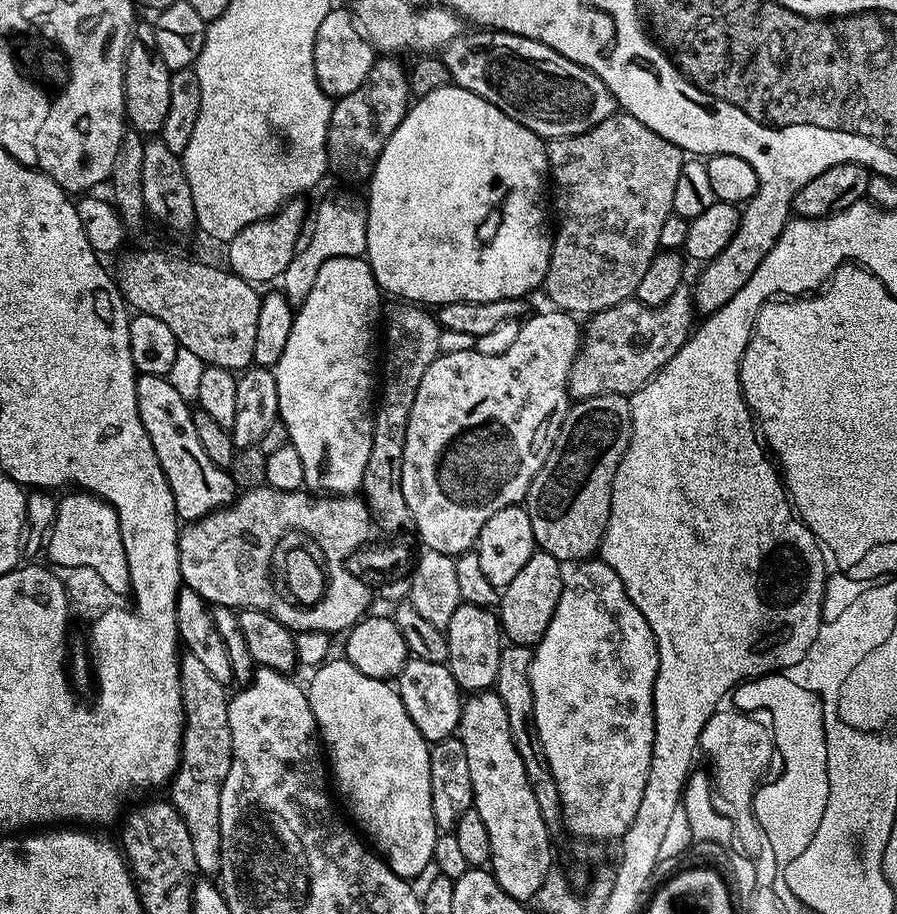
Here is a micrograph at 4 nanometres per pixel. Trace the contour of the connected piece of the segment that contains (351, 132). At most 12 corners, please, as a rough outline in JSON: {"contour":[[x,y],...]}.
{"contour":[[381,55],[332,105],[328,167],[371,177],[409,110],[408,74]]}

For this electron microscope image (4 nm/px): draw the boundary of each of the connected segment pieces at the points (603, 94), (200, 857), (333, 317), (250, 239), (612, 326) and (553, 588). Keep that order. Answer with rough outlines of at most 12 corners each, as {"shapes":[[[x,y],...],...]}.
{"shapes":[[[509,32],[442,50],[452,84],[540,137],[617,111],[602,78]],[[180,656],[184,733],[170,781],[197,873],[220,871],[230,699]],[[367,259],[325,260],[274,366],[278,418],[324,494],[360,488],[372,424],[332,424],[364,364]],[[302,201],[227,241],[233,274],[281,279],[306,228]],[[694,292],[591,313],[573,401],[631,397],[694,331]],[[537,550],[502,589],[511,643],[535,646],[564,589],[561,561]]]}

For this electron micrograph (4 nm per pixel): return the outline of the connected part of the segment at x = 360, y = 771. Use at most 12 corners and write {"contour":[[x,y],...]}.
{"contour":[[389,681],[306,684],[335,791],[390,871],[438,835],[429,741]]}

